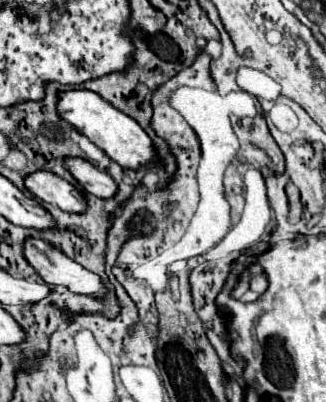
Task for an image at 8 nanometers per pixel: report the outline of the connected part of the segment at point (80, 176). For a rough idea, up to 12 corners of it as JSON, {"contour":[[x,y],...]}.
{"contour":[[79,156],[67,170],[93,196],[111,198],[117,184],[107,172]]}

